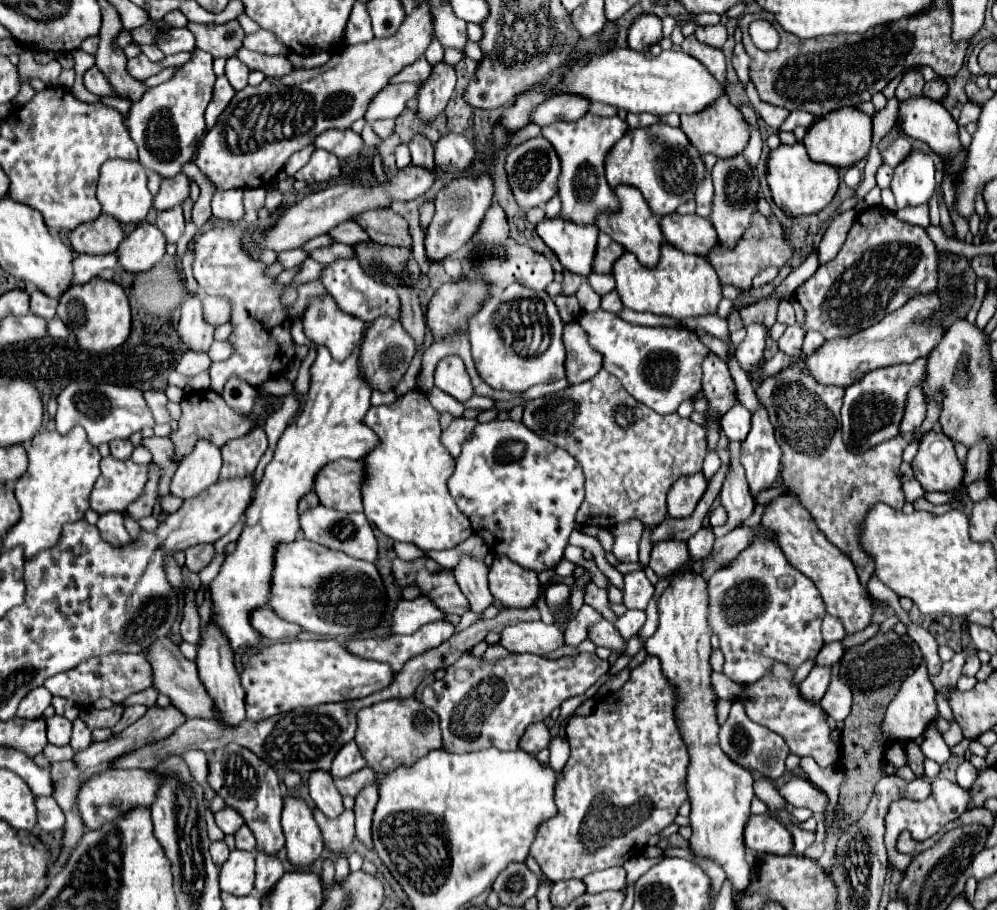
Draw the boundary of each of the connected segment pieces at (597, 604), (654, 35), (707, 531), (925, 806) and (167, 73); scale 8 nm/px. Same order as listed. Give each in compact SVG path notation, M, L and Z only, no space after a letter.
M590 584L590 586L588 586L588 592L586 592L586 596L584 596L584 602L586 602L588 606L592 606L594 610L598 610L598 612L600 612L604 618L608 618L612 624L616 622L616 616L614 616L612 608L610 608L606 590L598 588L596 584Z
M640 16L628 30L628 48L644 50L662 40L662 22L658 16Z
M702 526L700 532L696 532L696 536L692 536L692 540L688 540L692 560L708 556L708 552L712 552L714 540L716 538L714 538L714 532L712 532L712 526Z
M936 778L932 782L932 794L922 800L922 802L914 802L914 800L896 800L890 810L888 810L888 816L886 816L886 848L888 848L888 862L894 870L898 872L904 872L906 866L910 864L908 862L908 854L900 854L896 850L896 840L900 836L900 832L908 830L912 834L914 840L922 842L926 838L932 838L936 832L940 832L948 822L956 820L960 814L964 814L970 806L970 800L972 800L972 794L970 794L970 788L962 788L958 786L956 782L950 782L950 780L944 780L944 778Z
M172 66L172 68L166 68L166 70L162 70L160 74L156 74L156 76L152 76L152 78L148 78L148 80L144 80L144 84L146 86L158 86L158 84L162 84L162 82L166 82L166 80L170 80L174 74L176 74L176 66Z

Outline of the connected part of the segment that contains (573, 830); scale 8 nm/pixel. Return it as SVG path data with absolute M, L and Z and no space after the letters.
M646 656L646 660L630 670L630 680L616 692L612 692L610 696L602 698L596 706L596 710L590 716L574 716L570 718L568 726L566 726L566 734L570 740L570 748L572 754L564 766L564 770L560 772L560 780L556 784L556 806L558 806L558 816L554 816L552 820L546 820L540 830L538 836L530 848L530 856L538 862L538 866L542 868L542 872L548 876L548 880L556 882L556 880L582 880L584 876L598 872L598 870L606 870L612 866L624 866L624 862L628 862L632 856L638 856L644 848L650 836L662 832L678 814L680 804L688 798L686 792L686 772L688 772L688 764L690 764L690 756L688 756L688 748L680 736L680 728L678 728L678 720L676 720L676 712L672 712L672 704L676 704L676 688L672 688L672 684L668 684L668 680L664 680L664 672L660 668L660 660L658 656Z

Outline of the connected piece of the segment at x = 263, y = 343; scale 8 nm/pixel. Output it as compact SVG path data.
M250 188L244 190L244 216L238 222L232 222L228 226L212 228L208 232L198 234L198 252L194 258L194 278L200 284L200 288L210 296L220 296L230 302L230 324L232 334L228 342L232 344L234 352L230 358L222 362L212 362L210 366L210 390L222 392L224 384L234 376L248 384L258 384L268 380L270 376L280 374L290 366L294 360L294 340L290 334L290 328L296 318L302 318L304 310L308 308L312 298L326 296L326 288L320 280L306 282L298 286L298 300L292 306L284 306L280 302L282 292L286 290L286 284L276 282L274 278L266 276L268 266L262 260L254 260L250 254L246 254L242 246L242 236L256 228L258 222L258 210L264 206L266 190L264 188Z

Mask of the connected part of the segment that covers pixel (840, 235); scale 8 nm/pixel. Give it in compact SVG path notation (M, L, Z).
M846 210L846 212L842 212L840 216L836 216L830 222L830 226L828 226L828 230L826 230L826 234L824 234L822 242L820 242L820 248L818 248L820 264L826 264L828 260L832 260L840 252L840 248L846 242L848 230L854 224L854 218L856 218L856 212L854 210Z

